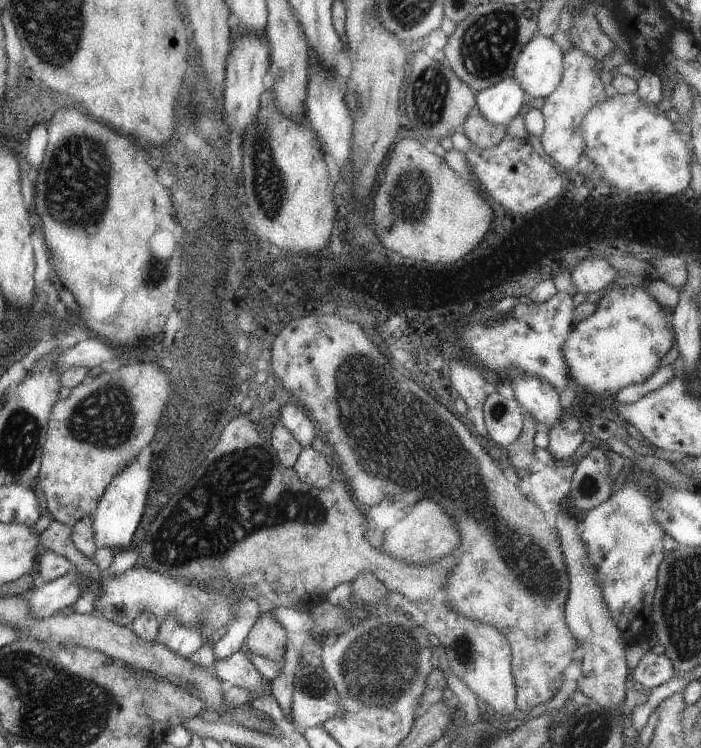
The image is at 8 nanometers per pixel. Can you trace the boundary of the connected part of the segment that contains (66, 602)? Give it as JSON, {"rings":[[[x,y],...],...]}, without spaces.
{"rings":[[[74,566],[64,576],[34,588],[34,592],[27,599],[30,614],[36,620],[44,620],[54,612],[75,604],[83,592],[80,580],[82,574]]]}

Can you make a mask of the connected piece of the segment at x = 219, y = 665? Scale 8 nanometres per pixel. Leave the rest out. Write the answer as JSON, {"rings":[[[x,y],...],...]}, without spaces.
{"rings":[[[242,650],[216,660],[214,667],[220,680],[228,686],[241,686],[250,690],[250,694],[262,695],[266,690],[266,678],[263,677],[258,668],[254,666],[250,657],[246,656]]]}

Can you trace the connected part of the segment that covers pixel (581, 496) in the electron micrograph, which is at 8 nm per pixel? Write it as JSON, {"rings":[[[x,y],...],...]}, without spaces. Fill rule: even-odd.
{"rings":[[[594,448],[578,462],[567,497],[576,508],[592,510],[612,496],[613,484],[607,454]]]}

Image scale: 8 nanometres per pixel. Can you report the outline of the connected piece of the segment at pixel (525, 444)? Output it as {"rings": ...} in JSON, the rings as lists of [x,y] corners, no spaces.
{"rings":[[[532,414],[524,415],[523,429],[520,436],[513,442],[514,452],[510,452],[509,460],[512,460],[512,464],[518,473],[525,477],[528,472],[532,470],[532,464],[536,462],[534,458],[534,436],[538,432],[538,422],[534,420]]]}

